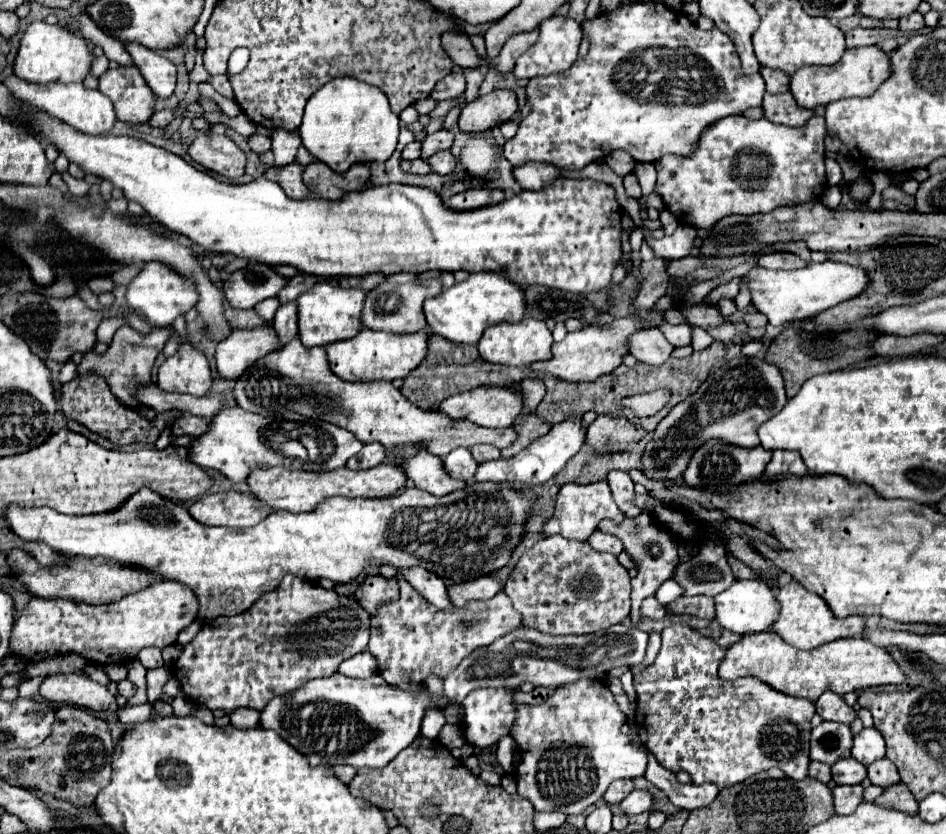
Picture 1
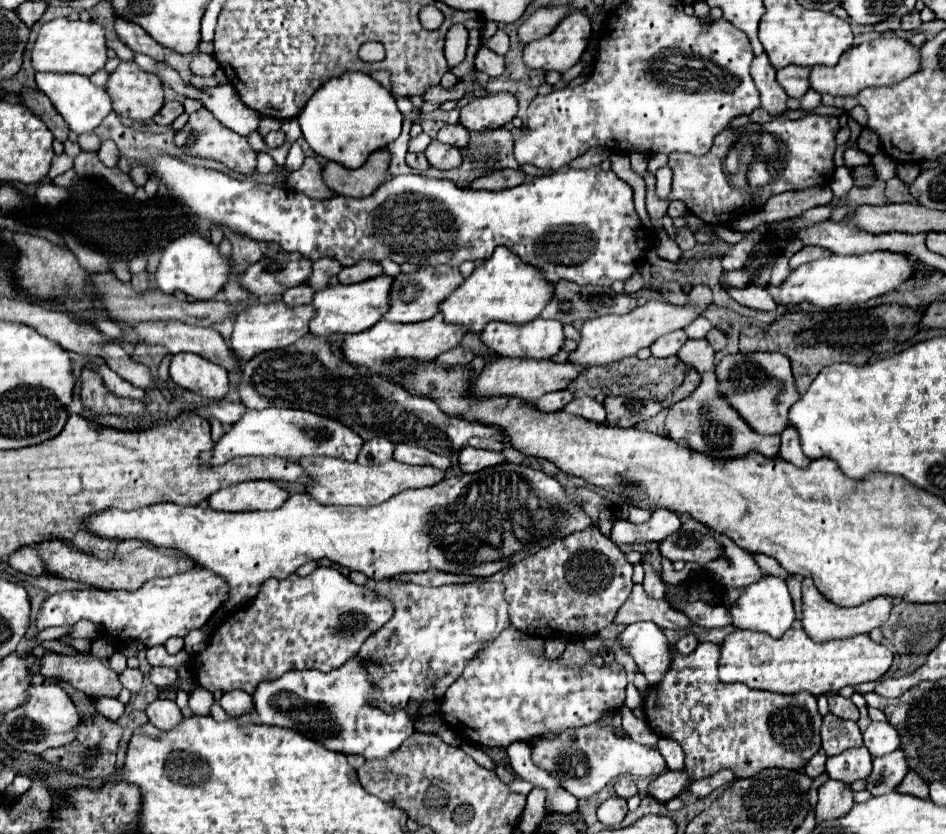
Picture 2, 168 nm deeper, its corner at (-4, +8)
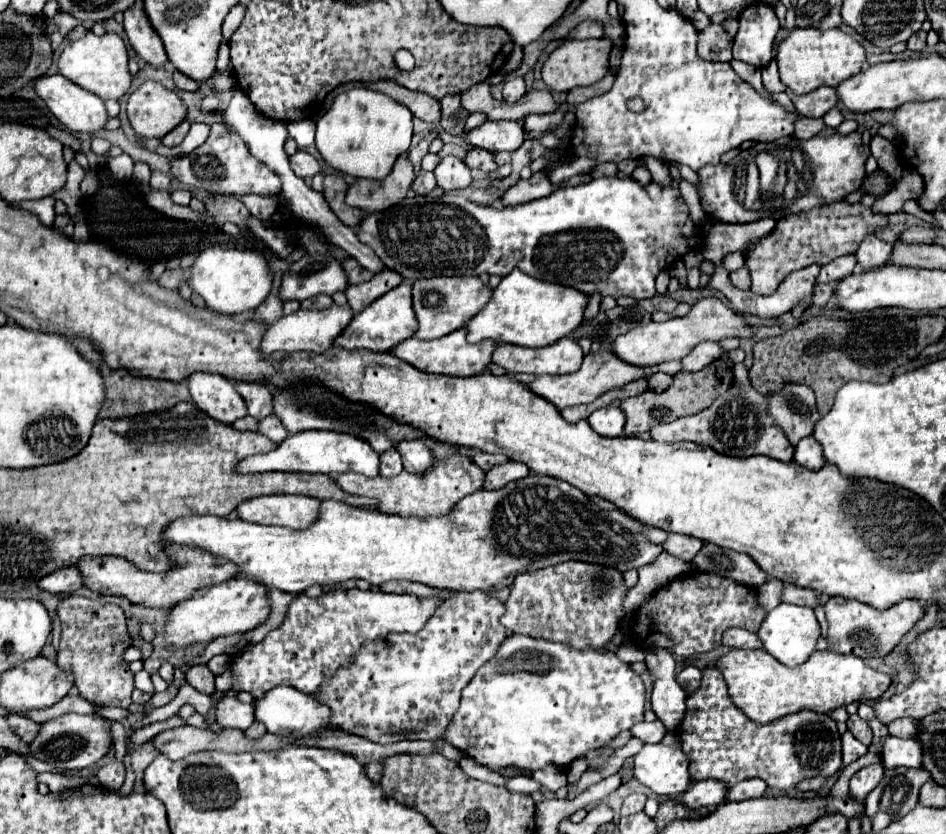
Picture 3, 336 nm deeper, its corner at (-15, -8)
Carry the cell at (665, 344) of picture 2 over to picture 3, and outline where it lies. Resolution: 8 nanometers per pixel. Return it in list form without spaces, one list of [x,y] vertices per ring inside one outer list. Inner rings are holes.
[[[701,342],[697,344],[685,358],[681,358],[681,372],[699,372],[707,364],[715,362],[723,350],[719,348],[717,342]]]

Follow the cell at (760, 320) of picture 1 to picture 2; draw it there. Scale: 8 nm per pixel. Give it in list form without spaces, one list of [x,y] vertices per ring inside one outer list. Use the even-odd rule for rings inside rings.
[[[724,274],[720,276],[720,286],[742,306],[748,306],[748,308],[754,308],[754,310],[774,310],[776,308],[776,302],[774,298],[770,296],[770,292],[762,286],[756,286],[756,284],[750,284],[748,288],[742,288],[742,290],[734,290],[734,288],[728,288],[726,280],[724,280]]]

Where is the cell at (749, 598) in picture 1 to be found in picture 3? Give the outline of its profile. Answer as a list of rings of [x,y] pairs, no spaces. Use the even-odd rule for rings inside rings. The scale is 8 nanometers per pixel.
[[[779,604],[777,608],[773,608],[761,622],[759,630],[757,630],[759,640],[763,642],[763,648],[775,656],[781,664],[785,666],[799,666],[803,664],[811,652],[815,650],[815,642],[819,638],[819,622],[813,614],[811,608],[807,606],[795,606],[795,604]]]

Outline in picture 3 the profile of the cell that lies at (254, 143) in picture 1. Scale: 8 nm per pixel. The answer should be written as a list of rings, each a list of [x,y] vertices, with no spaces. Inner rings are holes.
[[[297,150],[293,156],[289,156],[289,164],[299,178],[313,178],[321,170],[319,162],[305,150]]]

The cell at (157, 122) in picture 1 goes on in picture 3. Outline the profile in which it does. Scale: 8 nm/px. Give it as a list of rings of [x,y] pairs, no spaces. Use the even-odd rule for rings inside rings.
[[[183,120],[177,128],[173,128],[161,142],[165,144],[165,146],[177,146],[177,144],[181,144],[183,142],[183,138],[185,138],[185,134],[189,132],[189,126],[191,126],[191,122],[189,120]]]

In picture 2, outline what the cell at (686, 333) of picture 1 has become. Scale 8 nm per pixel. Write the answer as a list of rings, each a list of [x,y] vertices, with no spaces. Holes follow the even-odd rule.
[[[700,316],[700,318],[696,318],[692,324],[688,324],[684,330],[688,332],[690,338],[704,338],[710,328],[712,328],[712,324],[710,324],[704,316]]]

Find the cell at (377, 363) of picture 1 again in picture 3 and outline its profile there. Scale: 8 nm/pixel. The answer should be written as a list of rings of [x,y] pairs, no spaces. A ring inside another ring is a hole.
[[[459,328],[443,338],[437,340],[415,340],[415,338],[407,338],[403,342],[399,342],[397,346],[393,346],[389,352],[393,356],[397,356],[399,360],[423,370],[423,372],[435,372],[435,374],[449,374],[449,376],[473,376],[479,374],[487,368],[487,364],[491,362],[491,354],[495,350],[495,342],[491,340],[483,340],[477,344],[469,344],[465,340],[465,328]]]

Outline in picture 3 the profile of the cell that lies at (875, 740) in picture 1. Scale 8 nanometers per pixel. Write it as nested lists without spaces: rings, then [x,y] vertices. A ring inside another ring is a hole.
[[[887,736],[881,752],[881,762],[885,768],[897,768],[897,766],[919,768],[921,766],[919,742],[913,738],[903,740],[903,738]]]

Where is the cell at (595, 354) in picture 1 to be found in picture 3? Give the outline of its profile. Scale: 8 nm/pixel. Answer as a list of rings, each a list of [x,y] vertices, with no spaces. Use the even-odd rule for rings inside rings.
[[[703,298],[699,300],[689,314],[685,316],[677,316],[677,318],[669,318],[665,322],[649,322],[647,326],[639,326],[633,328],[627,334],[621,334],[613,340],[613,352],[619,360],[631,364],[631,366],[639,366],[639,368],[647,368],[647,366],[657,366],[661,362],[669,362],[669,360],[681,360],[687,352],[691,352],[691,348],[695,348],[695,344],[703,342],[703,340],[721,340],[721,338],[747,338],[751,336],[749,326],[743,322],[743,318],[733,312],[731,308],[727,308],[719,298]]]

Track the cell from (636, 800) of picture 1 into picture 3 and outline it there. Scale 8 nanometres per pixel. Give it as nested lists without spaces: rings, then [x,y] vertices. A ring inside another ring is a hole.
[[[699,780],[693,782],[681,796],[681,804],[695,810],[703,806],[719,806],[723,804],[723,796],[727,794],[727,788],[723,784],[715,784],[715,780]]]

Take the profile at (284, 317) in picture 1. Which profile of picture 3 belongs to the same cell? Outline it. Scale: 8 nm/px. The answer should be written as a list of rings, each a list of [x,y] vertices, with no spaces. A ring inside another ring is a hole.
[[[313,296],[313,298],[307,298],[301,302],[301,308],[303,310],[325,310],[333,304],[331,296]]]

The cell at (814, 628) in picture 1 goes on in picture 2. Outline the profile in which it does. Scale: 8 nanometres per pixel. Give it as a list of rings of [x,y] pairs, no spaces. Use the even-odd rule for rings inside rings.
[[[806,578],[802,582],[802,592],[804,592],[802,626],[814,642],[826,642],[826,640],[838,640],[838,638],[852,638],[858,634],[870,634],[874,628],[880,628],[888,620],[888,612],[892,610],[892,604],[894,604],[894,600],[890,596],[878,596],[878,598],[868,600],[868,602],[854,606],[854,608],[836,606],[820,594],[820,590],[814,586],[814,582],[810,578]]]

